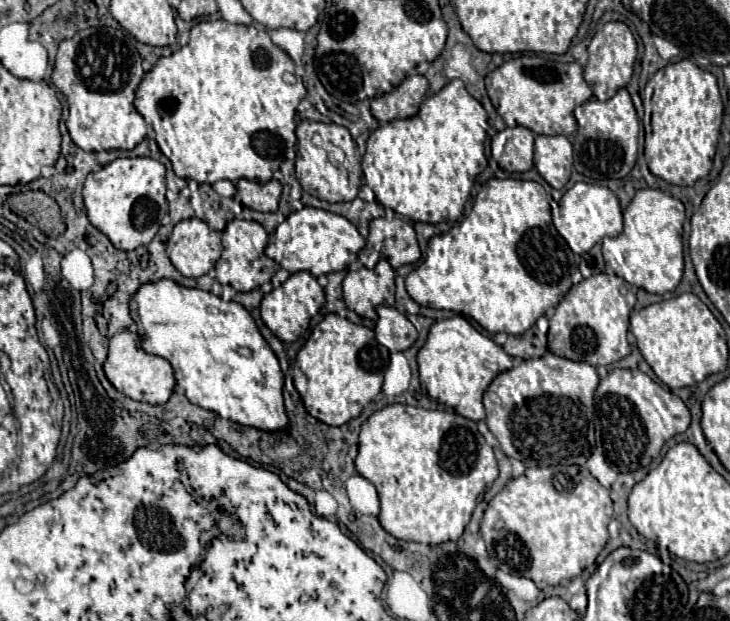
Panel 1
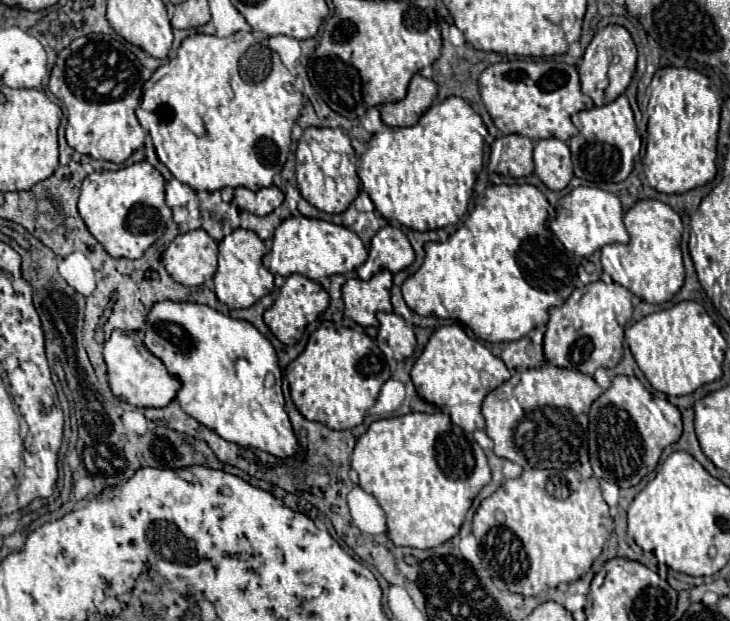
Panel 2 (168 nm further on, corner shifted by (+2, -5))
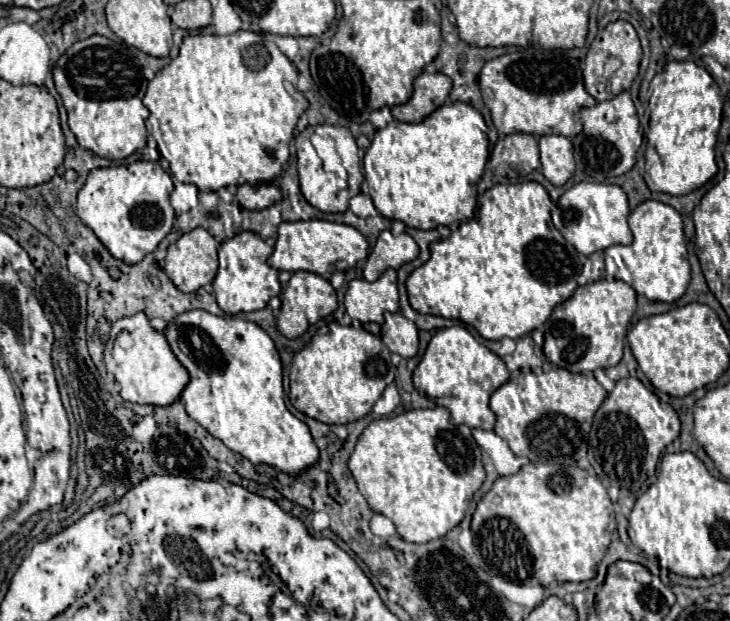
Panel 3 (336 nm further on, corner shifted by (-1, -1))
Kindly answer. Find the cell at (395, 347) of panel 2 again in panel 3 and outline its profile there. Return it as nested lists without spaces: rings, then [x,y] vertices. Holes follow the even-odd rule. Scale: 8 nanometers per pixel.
[[[384,313],[384,325],[382,325],[382,341],[392,353],[398,353],[400,357],[408,359],[418,353],[418,329],[416,325],[406,319],[402,313]]]

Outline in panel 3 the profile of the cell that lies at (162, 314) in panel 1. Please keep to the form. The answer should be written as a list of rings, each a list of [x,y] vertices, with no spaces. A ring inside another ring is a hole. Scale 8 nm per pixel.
[[[196,309],[178,315],[168,325],[168,331],[164,331],[164,335],[176,359],[190,373],[190,383],[182,391],[180,401],[184,403],[188,415],[196,423],[200,423],[212,437],[220,439],[230,451],[240,453],[250,463],[270,465],[290,477],[298,477],[302,471],[312,469],[318,463],[320,451],[310,435],[308,425],[296,419],[284,403],[280,355],[274,347],[274,341],[262,327],[238,317],[216,317],[208,311]]]

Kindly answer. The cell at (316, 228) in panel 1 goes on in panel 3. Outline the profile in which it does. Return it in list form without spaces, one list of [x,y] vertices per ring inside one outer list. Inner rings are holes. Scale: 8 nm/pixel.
[[[296,221],[296,223],[282,223],[278,227],[278,239],[268,263],[278,271],[288,273],[310,271],[316,275],[330,275],[334,271],[352,269],[358,261],[364,261],[366,257],[368,257],[368,241],[358,229],[330,221]]]

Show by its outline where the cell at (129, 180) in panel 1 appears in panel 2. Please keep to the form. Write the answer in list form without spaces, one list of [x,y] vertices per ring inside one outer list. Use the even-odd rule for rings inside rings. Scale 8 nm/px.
[[[147,161],[133,163],[119,171],[95,171],[83,179],[79,215],[91,235],[111,257],[139,259],[165,231],[171,209],[165,205],[165,181]]]

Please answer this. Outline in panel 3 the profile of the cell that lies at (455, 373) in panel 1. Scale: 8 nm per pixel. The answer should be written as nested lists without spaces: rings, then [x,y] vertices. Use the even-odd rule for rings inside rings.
[[[460,325],[440,329],[426,347],[420,365],[414,369],[414,387],[424,393],[436,405],[450,411],[454,425],[468,425],[470,429],[492,431],[496,415],[488,407],[490,395],[508,381],[508,369],[504,361],[488,347],[478,343],[472,333]]]

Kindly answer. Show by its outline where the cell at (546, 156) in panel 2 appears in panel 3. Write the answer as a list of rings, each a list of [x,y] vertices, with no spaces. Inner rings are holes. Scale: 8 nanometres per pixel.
[[[544,135],[538,140],[541,171],[544,177],[560,187],[574,175],[574,153],[568,137]]]

